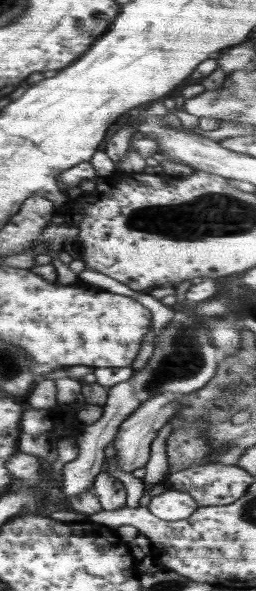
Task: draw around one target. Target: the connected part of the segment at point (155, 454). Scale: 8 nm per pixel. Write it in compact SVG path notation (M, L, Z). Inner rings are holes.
M169 425L163 426L155 439L151 442L150 459L144 466L146 474L143 480L144 492L150 492L151 488L159 485L161 481L169 474L166 452L166 439L172 433Z

